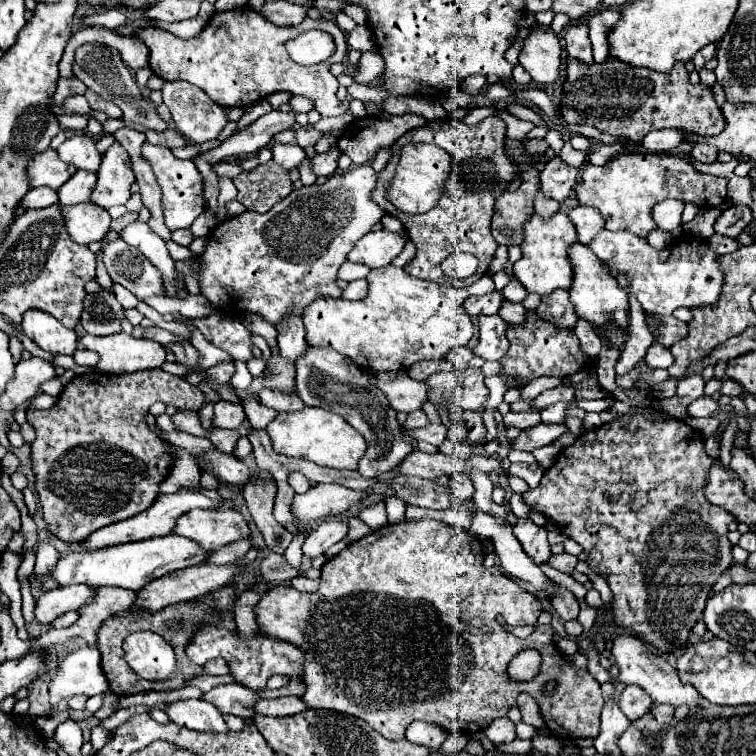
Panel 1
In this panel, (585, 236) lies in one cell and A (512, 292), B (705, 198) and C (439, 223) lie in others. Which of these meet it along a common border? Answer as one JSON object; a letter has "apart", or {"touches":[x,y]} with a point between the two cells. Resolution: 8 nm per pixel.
{"A":"apart","B":{"touches":[597,211]},"C":"apart"}

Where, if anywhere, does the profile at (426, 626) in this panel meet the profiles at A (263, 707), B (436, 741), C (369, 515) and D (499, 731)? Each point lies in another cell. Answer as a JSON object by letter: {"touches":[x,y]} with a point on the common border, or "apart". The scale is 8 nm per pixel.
{"A":{"touches":[305,702]},"B":{"touches":[426,722]},"C":{"touches":[380,527]},"D":{"touches":[494,719]}}

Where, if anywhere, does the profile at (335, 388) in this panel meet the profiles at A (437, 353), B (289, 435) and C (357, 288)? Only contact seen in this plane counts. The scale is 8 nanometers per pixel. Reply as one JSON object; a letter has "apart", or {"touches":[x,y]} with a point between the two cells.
{"A":{"touches":[341,354]},"B":{"touches":[348,424]},"C":"apart"}

